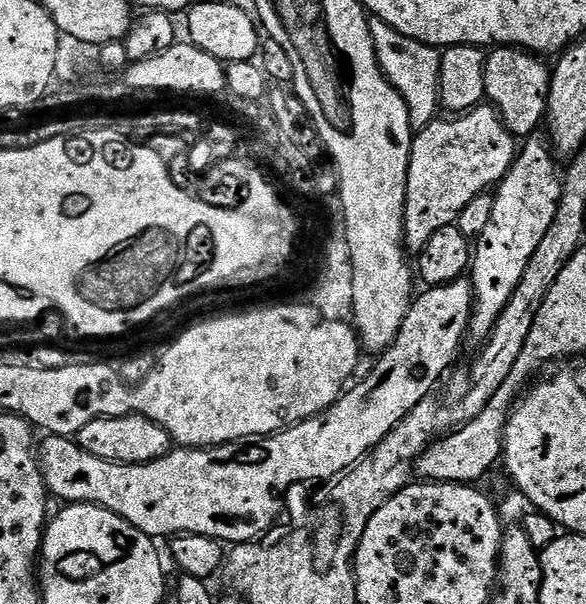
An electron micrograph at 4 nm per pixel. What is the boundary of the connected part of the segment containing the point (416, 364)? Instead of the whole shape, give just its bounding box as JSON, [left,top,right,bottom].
[38,280,472,543]

